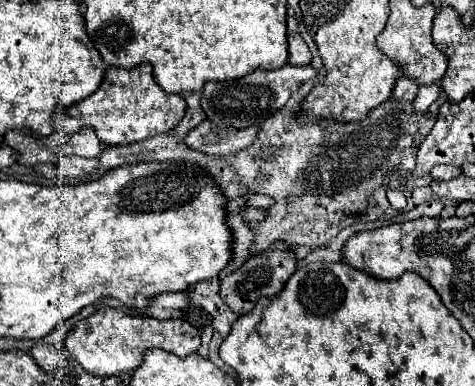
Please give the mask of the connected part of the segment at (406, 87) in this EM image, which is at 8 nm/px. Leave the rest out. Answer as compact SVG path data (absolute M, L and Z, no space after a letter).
M402 76L402 78L398 78L398 82L396 82L396 88L394 88L394 92L392 92L392 98L394 98L394 100L406 100L406 102L410 102L410 100L414 100L416 92L418 92L418 84L414 84L414 80L410 82L410 80L406 80L406 78Z

